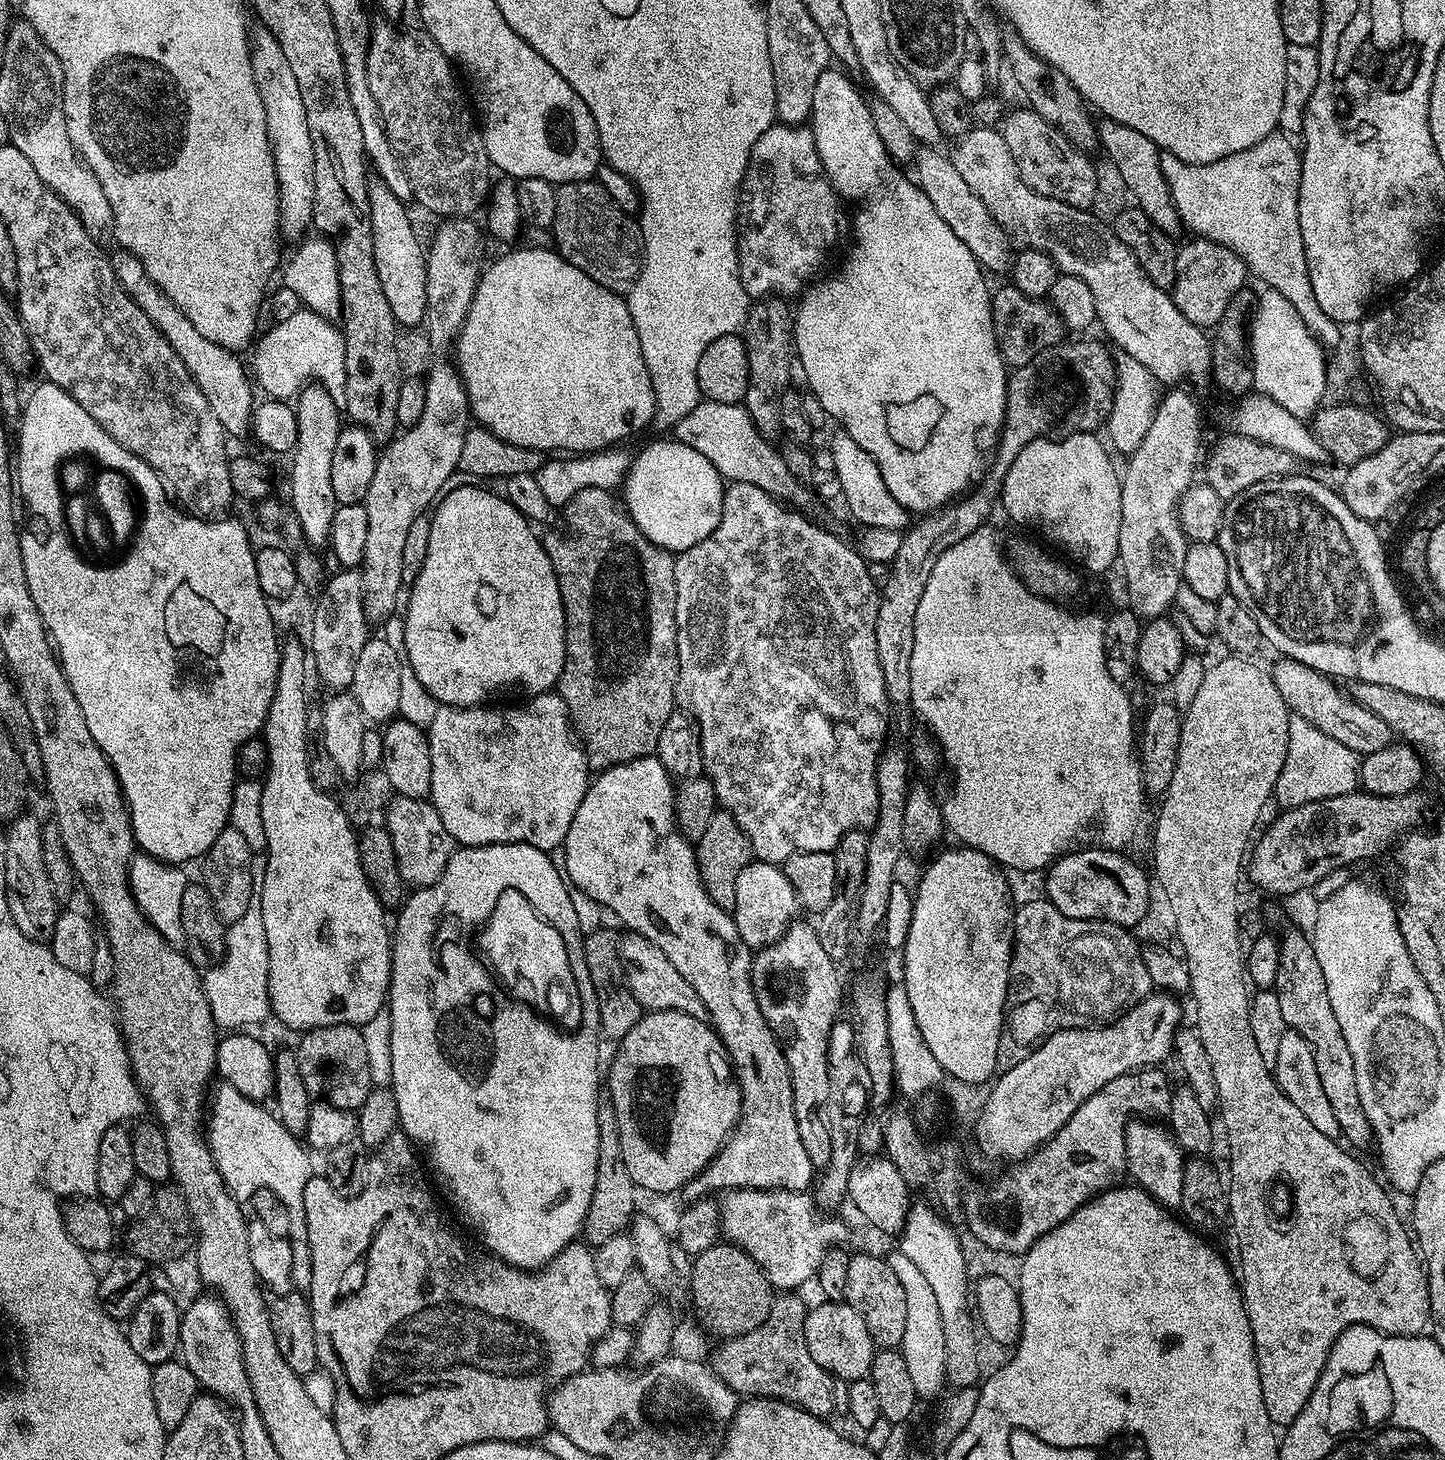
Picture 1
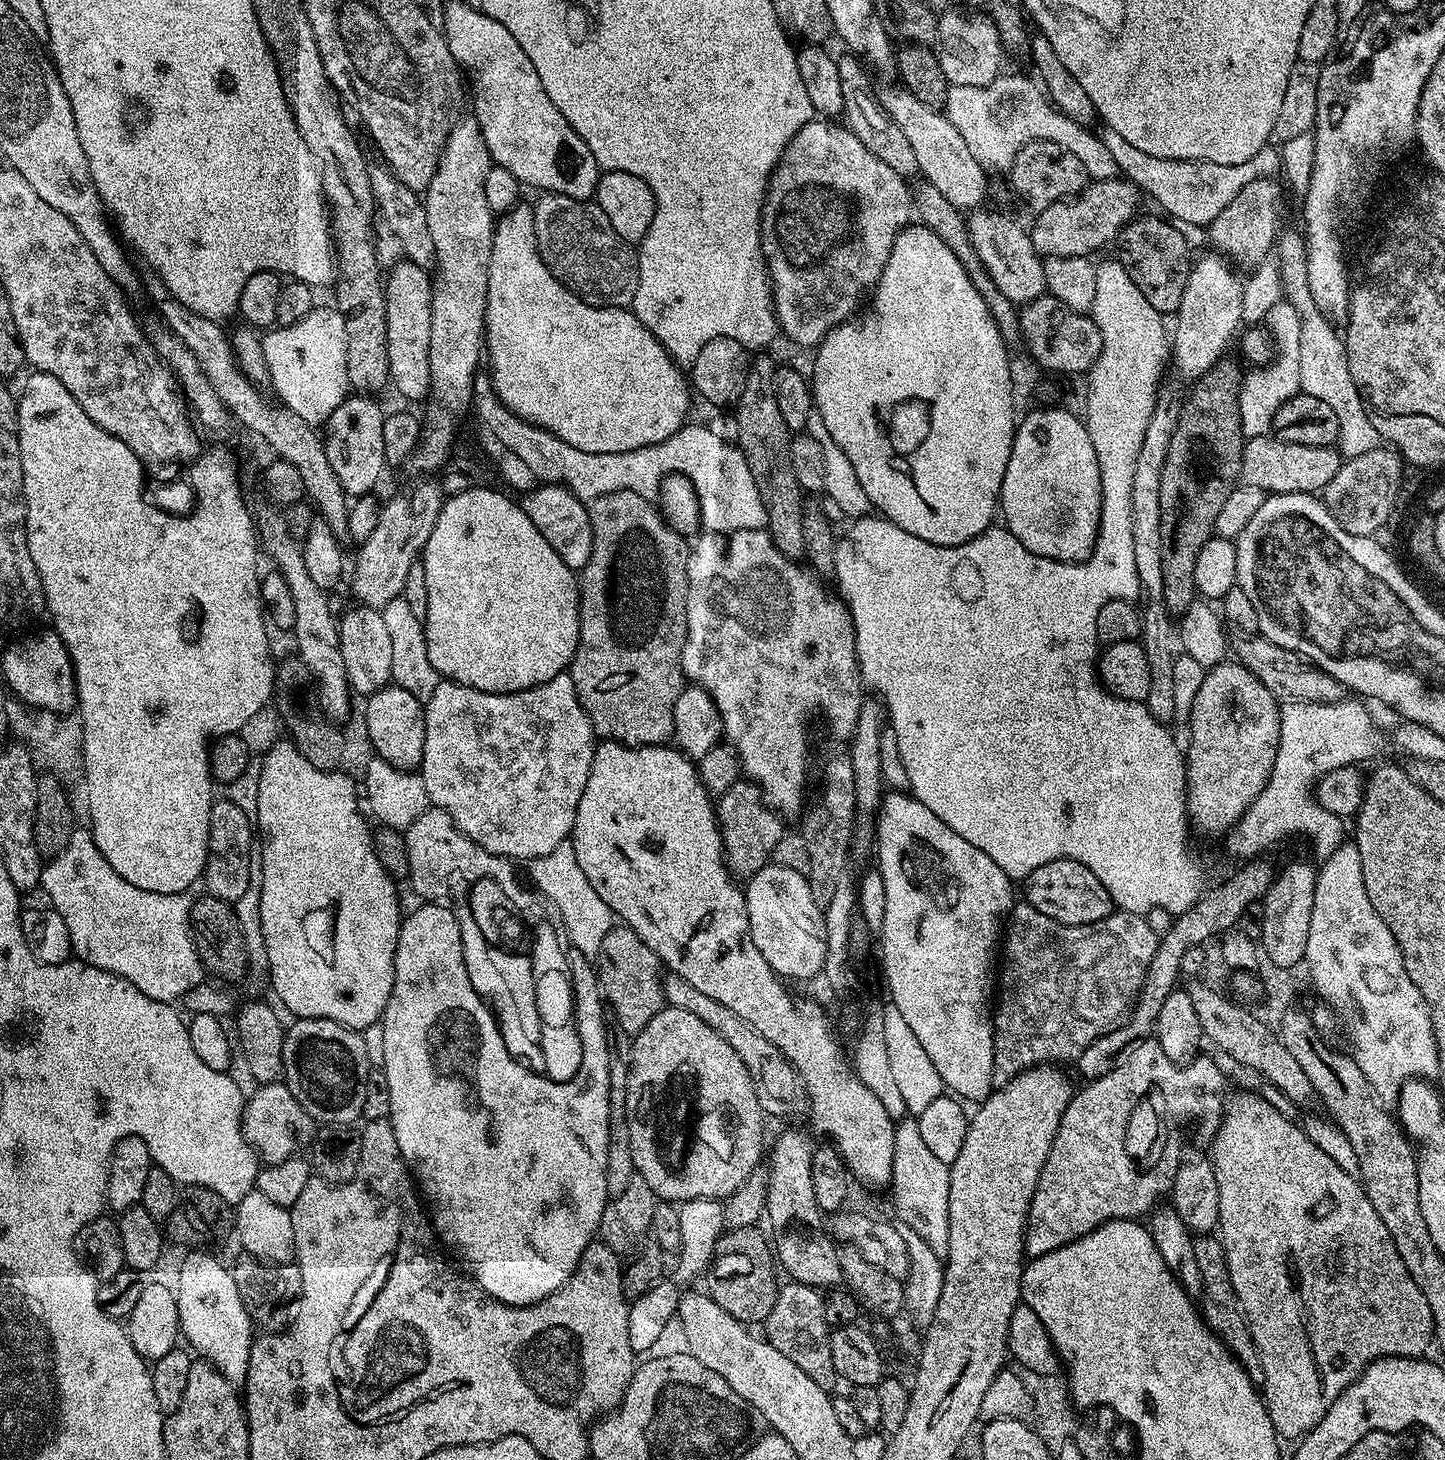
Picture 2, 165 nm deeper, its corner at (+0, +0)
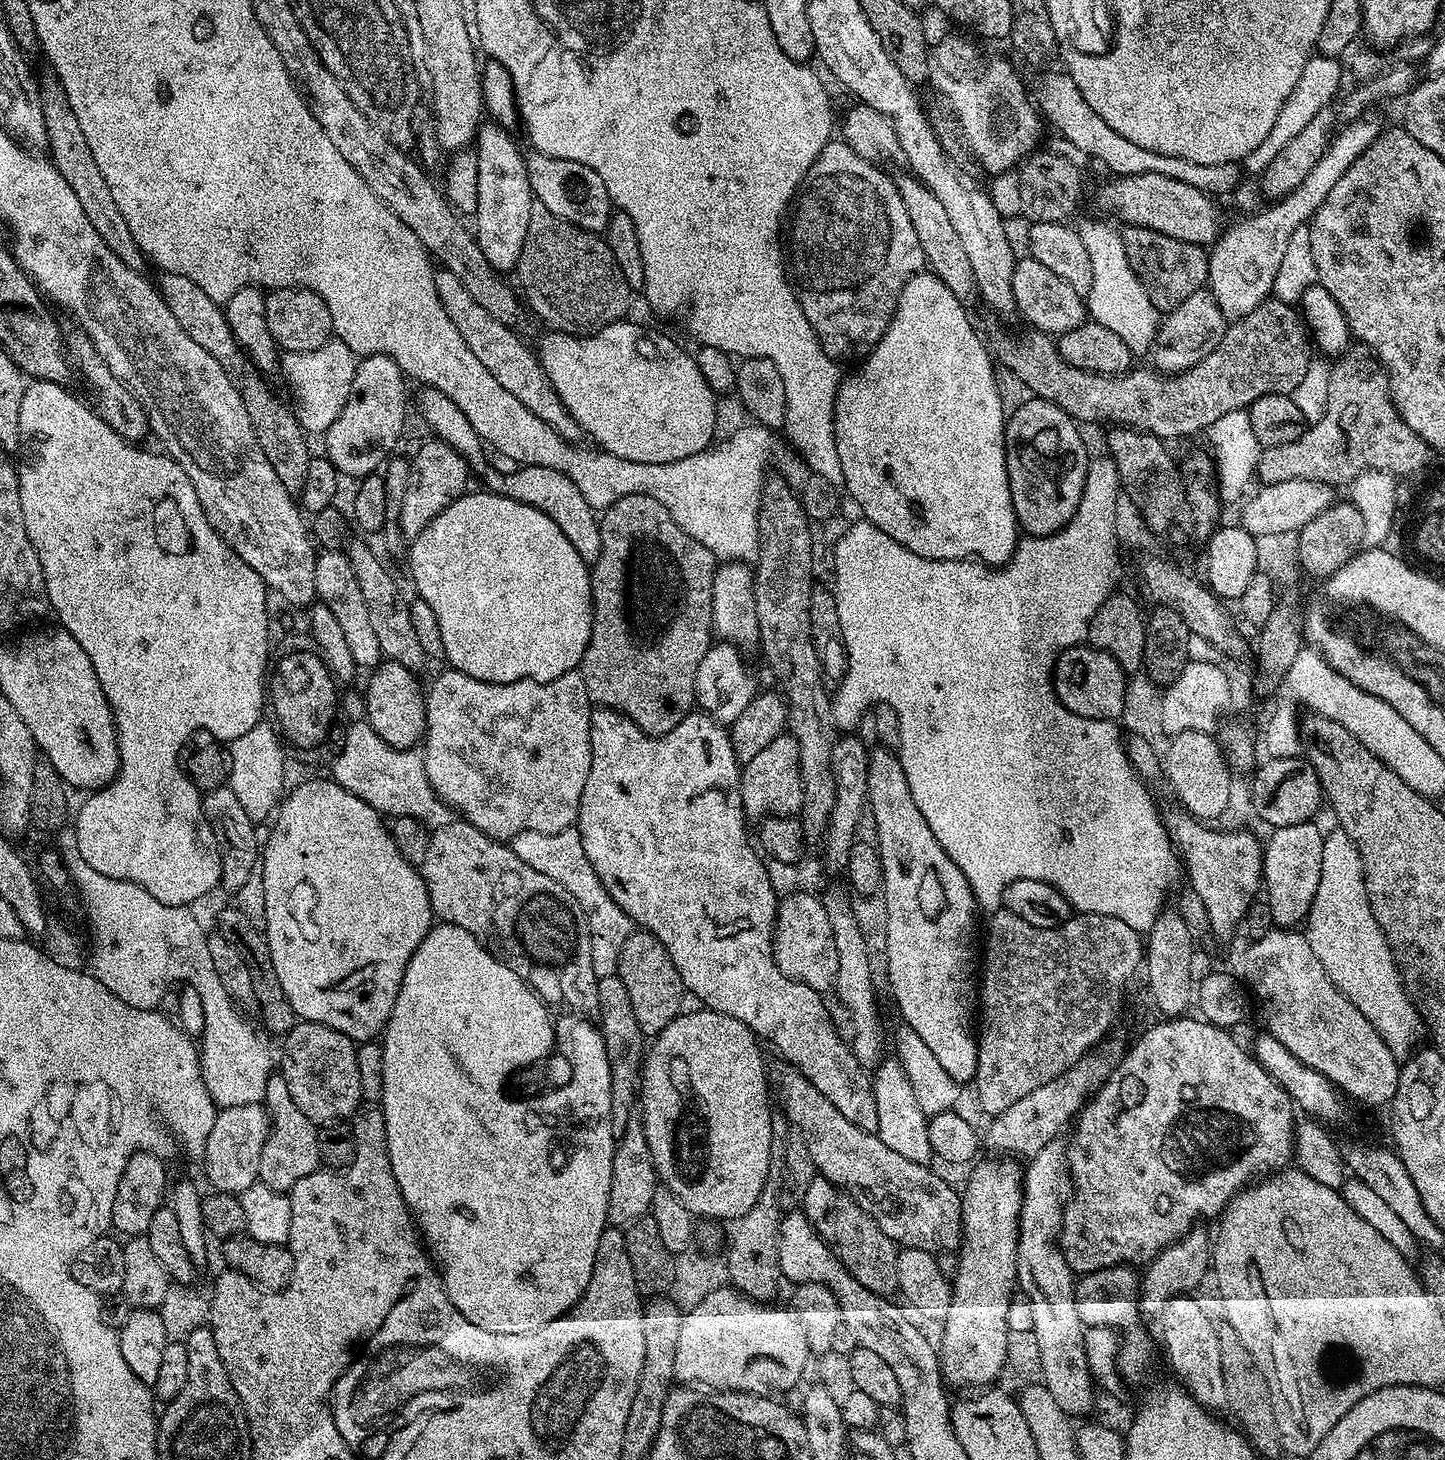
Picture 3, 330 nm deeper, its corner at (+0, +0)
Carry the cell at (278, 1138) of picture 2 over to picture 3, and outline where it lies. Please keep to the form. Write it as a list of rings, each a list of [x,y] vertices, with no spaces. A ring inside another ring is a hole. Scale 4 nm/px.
[[[260,1102],[217,1111],[216,1121],[210,1130],[210,1138],[206,1138],[202,1157],[204,1172],[215,1191],[239,1194],[257,1183],[258,1158],[268,1137],[269,1123],[268,1110]]]

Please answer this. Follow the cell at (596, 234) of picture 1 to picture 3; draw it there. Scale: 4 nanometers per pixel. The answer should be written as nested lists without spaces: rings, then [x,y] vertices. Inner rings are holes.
[[[538,202],[532,206],[526,242],[522,242],[522,254],[516,263],[514,276],[520,279],[519,287],[527,307],[536,311],[536,316],[542,323],[552,324],[548,325],[551,331],[578,337],[590,336],[594,332],[601,332],[607,324],[623,321],[627,317],[624,315],[628,312],[628,303],[634,296],[634,290],[618,266],[618,258],[614,258],[603,235],[587,232],[574,222],[566,222],[566,218],[558,218],[558,214],[550,214],[550,210]]]

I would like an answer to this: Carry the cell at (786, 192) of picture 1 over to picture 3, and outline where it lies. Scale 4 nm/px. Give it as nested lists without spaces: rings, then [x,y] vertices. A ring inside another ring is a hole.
[[[843,139],[829,140],[828,145],[818,154],[814,166],[810,166],[810,170],[800,183],[794,203],[790,208],[790,223],[786,228],[786,271],[792,281],[792,289],[796,291],[796,297],[802,306],[802,314],[806,314],[806,322],[810,322],[826,355],[837,362],[845,362],[844,360],[850,359],[851,356],[857,356],[857,358],[867,356],[873,346],[884,337],[884,332],[892,321],[892,315],[896,312],[896,303],[900,297],[900,291],[904,288],[904,283],[921,271],[925,264],[922,245],[918,242],[914,225],[910,222],[906,206],[903,205],[902,197],[896,189],[895,179],[892,176],[888,177],[873,161],[858,155],[850,145],[844,143]]]

